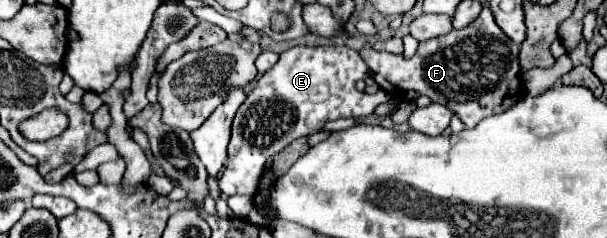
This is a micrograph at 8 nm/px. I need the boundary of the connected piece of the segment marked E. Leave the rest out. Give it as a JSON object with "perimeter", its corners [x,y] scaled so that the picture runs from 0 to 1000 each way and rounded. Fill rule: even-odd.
{"perimeter":[[[486,193],[463,218],[460,261],[427,328],[423,361],[387,479],[374,630],[374,697],[361,748],[361,798],[374,824],[414,824],[420,815],[437,681],[483,588],[526,555],[542,504],[614,479],[624,437],[641,420],[641,395],[621,387],[608,403],[588,387],[585,345],[605,319],[605,269],[588,210],[572,193]]]}

